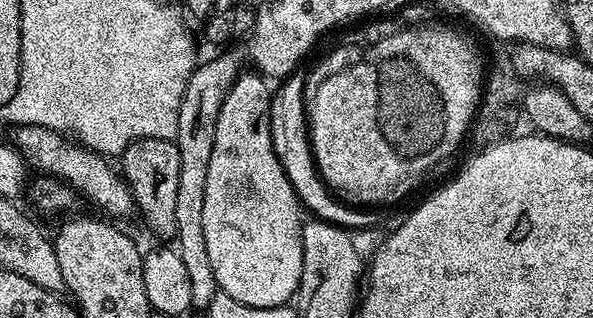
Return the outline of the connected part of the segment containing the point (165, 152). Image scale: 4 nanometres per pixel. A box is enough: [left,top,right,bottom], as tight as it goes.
[121,138,181,237]

